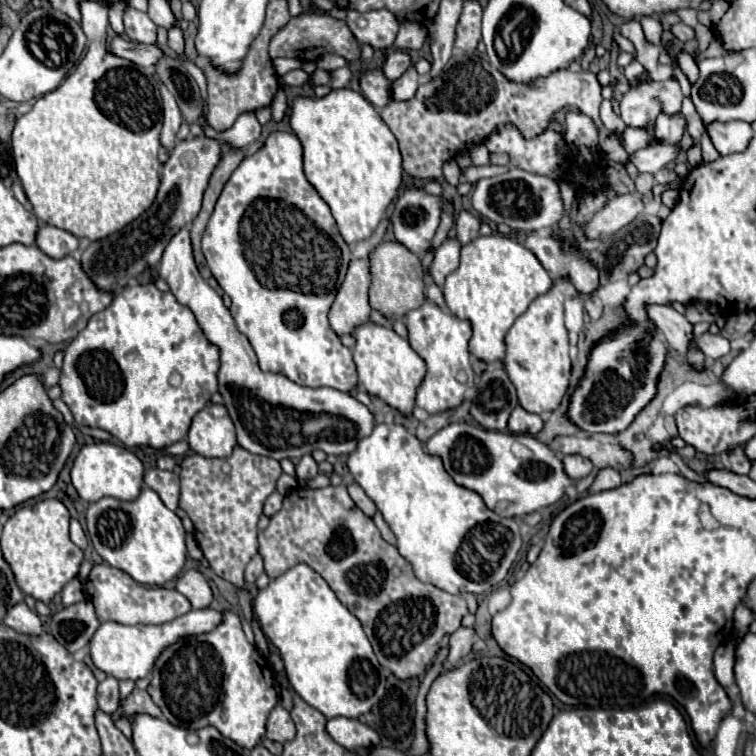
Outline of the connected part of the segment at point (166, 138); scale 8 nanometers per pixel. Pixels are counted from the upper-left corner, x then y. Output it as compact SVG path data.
M165 86L161 88L161 96L163 96L163 114L165 114L163 130L161 130L161 144L165 150L171 150L175 146L175 136L177 136L177 130L179 130L183 118L181 118L177 102L173 100L171 92Z

